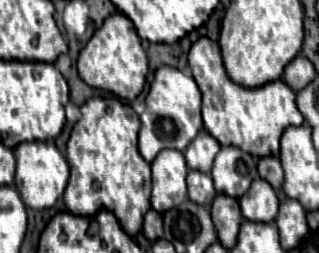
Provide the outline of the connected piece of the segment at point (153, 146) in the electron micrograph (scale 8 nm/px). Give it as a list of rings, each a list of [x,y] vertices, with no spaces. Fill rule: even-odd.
[[[173,66],[157,68],[155,80],[151,82],[149,94],[145,98],[145,112],[141,114],[141,130],[139,130],[141,156],[147,162],[151,162],[165,148],[185,150],[201,130],[203,130],[201,90],[197,88],[193,76],[187,76]]]

